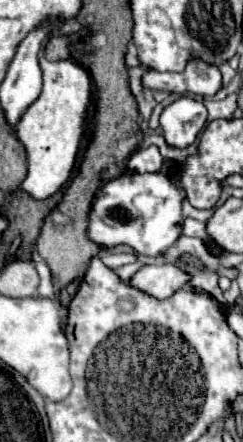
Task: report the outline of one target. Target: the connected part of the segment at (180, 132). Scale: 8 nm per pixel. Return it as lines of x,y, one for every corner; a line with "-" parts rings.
180,97
170,103
160,115
160,127
166,143
176,149
184,149
194,143
198,133
208,121
208,111
202,101
192,97

